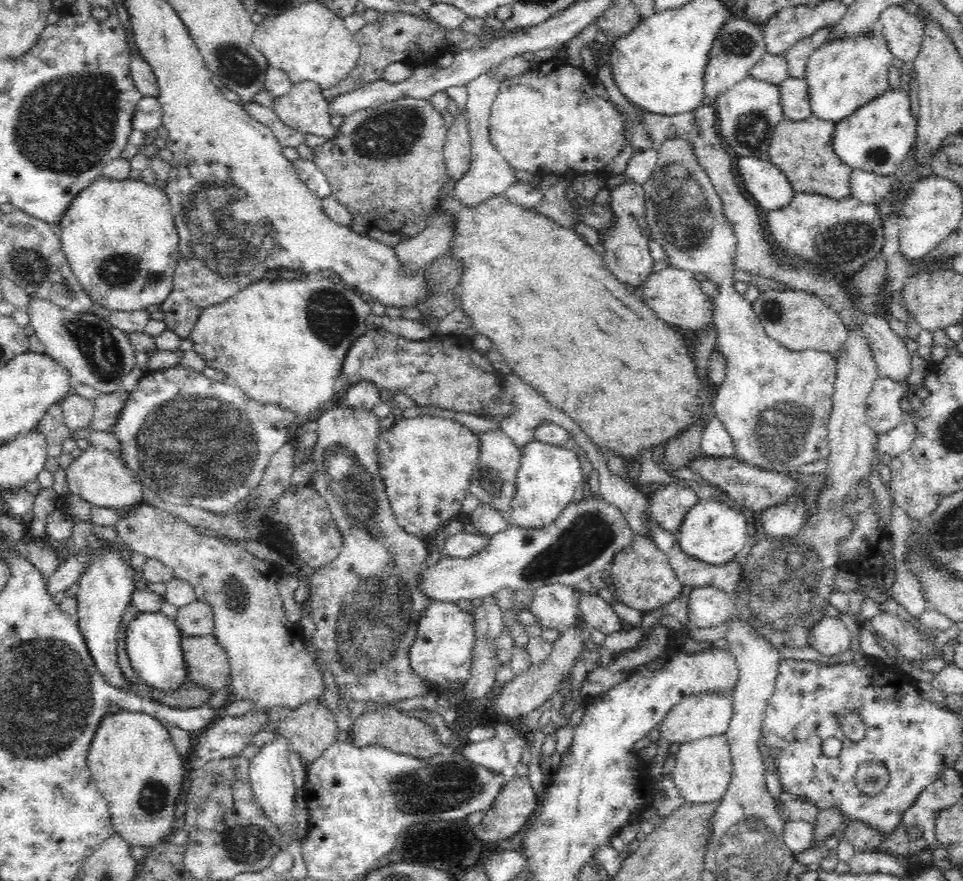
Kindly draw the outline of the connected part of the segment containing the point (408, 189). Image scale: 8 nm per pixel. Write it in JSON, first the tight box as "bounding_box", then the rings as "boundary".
{"bounding_box":[313,96,449,238],"boundary":[[[402,96],[378,108],[359,110],[345,118],[330,140],[314,148],[313,162],[328,177],[332,187],[331,196],[348,207],[354,222],[369,230],[400,230],[407,238],[415,237],[424,230],[429,214],[442,198],[444,184],[449,182],[443,155],[447,131],[442,114],[435,110],[430,100]]]}

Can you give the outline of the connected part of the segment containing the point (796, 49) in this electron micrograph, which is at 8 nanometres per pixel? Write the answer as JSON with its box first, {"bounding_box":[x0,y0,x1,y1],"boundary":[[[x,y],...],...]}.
{"bounding_box":[783,27,832,79],"boundary":[[[832,27],[818,30],[814,36],[803,38],[795,42],[783,55],[786,59],[788,76],[795,79],[804,79],[807,62],[810,55],[824,44],[824,38]]]}

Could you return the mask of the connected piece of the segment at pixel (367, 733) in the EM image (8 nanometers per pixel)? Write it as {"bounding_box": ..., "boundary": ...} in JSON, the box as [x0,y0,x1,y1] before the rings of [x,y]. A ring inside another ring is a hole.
{"bounding_box":[352,707,448,759],"boundary":[[[389,707],[360,716],[353,723],[354,738],[352,742],[358,748],[382,747],[398,754],[413,756],[418,759],[429,759],[436,755],[448,753],[446,745],[441,743],[438,734],[430,726],[416,717],[406,717],[403,713]]]}

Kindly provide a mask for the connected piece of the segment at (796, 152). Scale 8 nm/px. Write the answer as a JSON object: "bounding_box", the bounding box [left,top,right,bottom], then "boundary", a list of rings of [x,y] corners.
{"bounding_box":[767,114,853,202],"boundary":[[[812,114],[806,120],[782,119],[771,134],[767,151],[771,162],[778,166],[796,193],[825,196],[845,202],[853,196],[851,176],[853,169],[841,160],[834,146],[836,123],[824,123]]]}

